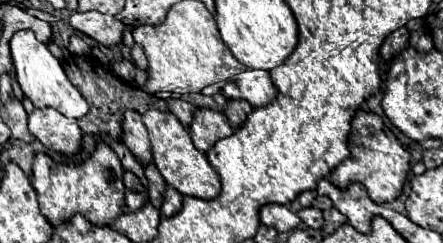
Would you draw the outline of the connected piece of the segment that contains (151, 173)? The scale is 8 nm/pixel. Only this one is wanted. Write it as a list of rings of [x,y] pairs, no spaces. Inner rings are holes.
[[[152,162],[142,164],[142,168],[144,168],[144,174],[146,174],[146,178],[148,178],[150,202],[152,202],[156,208],[160,208],[160,204],[162,204],[162,194],[164,194],[164,188],[166,188],[166,182],[164,182],[162,174],[158,172],[158,168],[156,168]]]

